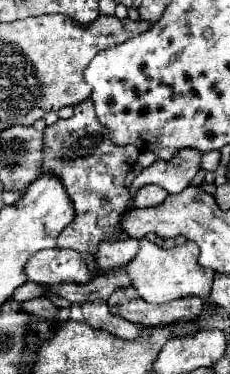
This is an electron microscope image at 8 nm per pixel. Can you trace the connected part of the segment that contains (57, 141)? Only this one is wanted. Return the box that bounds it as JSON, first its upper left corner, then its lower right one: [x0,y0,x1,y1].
[43,99,141,259]

